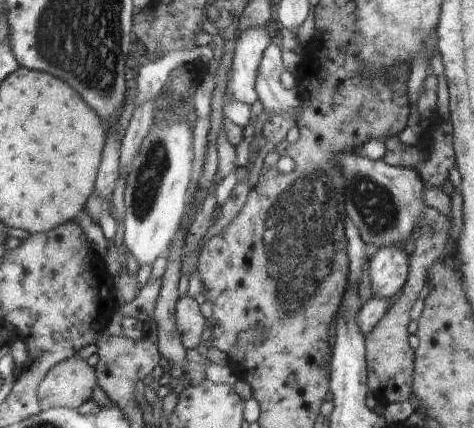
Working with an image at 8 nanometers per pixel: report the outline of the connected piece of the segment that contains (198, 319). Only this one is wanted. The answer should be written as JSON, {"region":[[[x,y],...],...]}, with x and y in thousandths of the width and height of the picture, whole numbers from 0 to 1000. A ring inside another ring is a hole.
{"region":[[[390,687],[371,708],[371,762],[390,815],[416,813],[426,797],[424,778],[441,755],[420,724],[407,694]]]}

